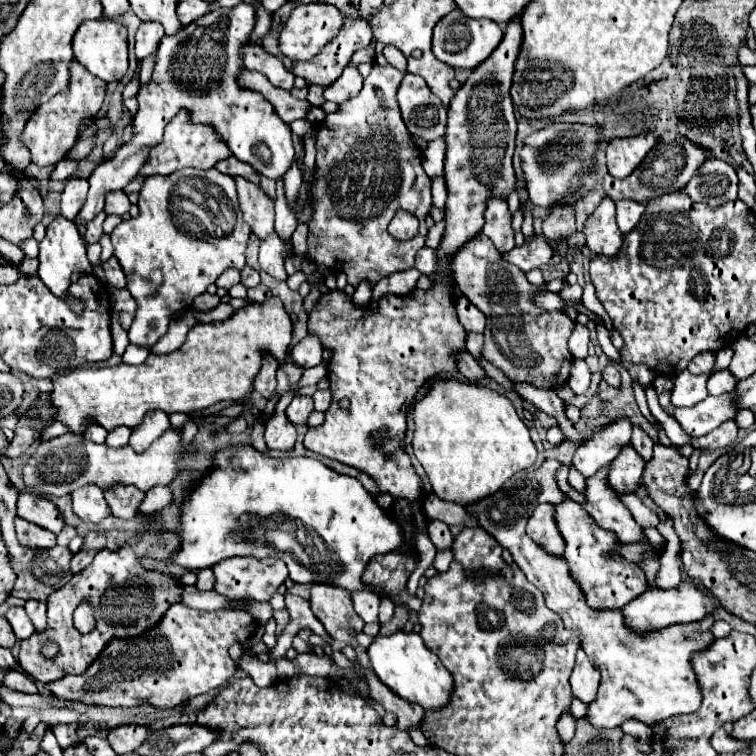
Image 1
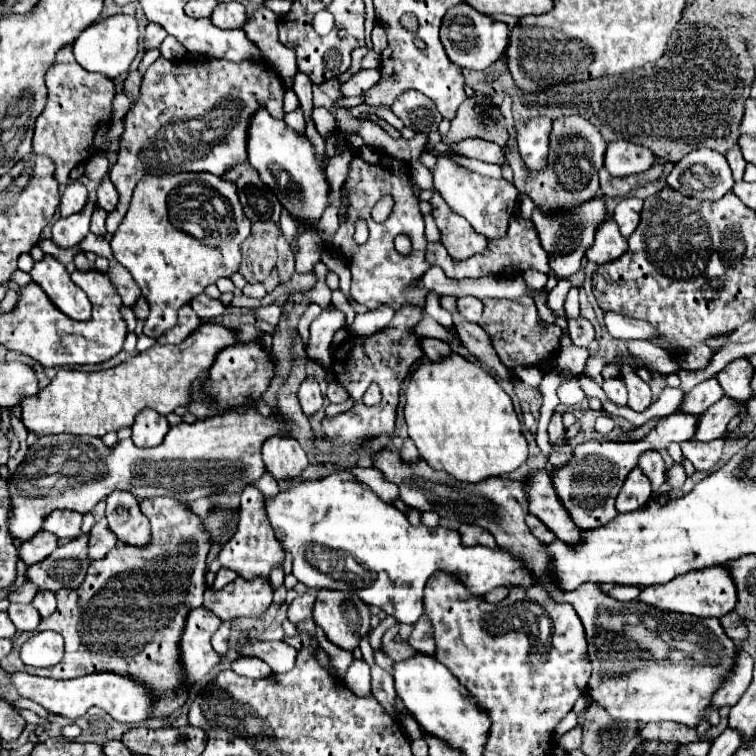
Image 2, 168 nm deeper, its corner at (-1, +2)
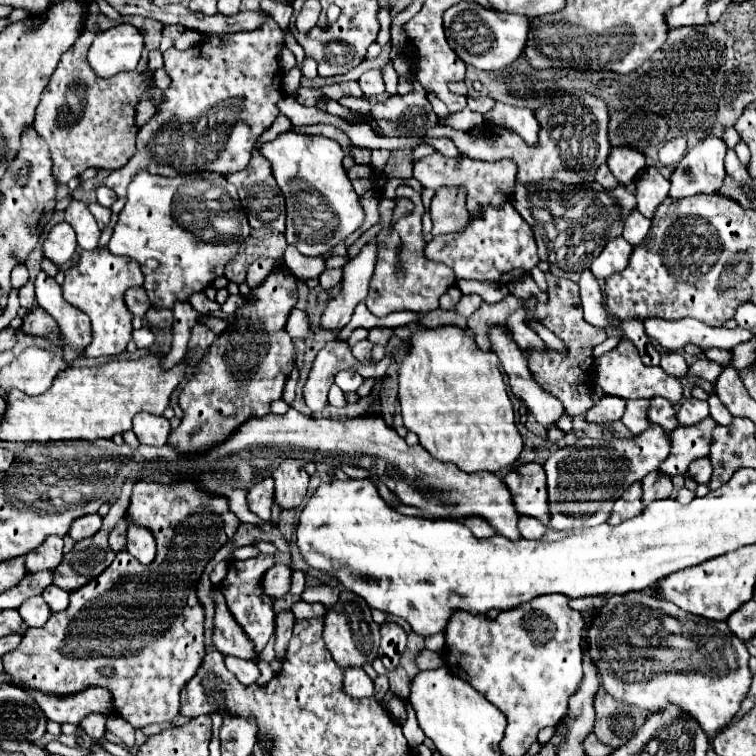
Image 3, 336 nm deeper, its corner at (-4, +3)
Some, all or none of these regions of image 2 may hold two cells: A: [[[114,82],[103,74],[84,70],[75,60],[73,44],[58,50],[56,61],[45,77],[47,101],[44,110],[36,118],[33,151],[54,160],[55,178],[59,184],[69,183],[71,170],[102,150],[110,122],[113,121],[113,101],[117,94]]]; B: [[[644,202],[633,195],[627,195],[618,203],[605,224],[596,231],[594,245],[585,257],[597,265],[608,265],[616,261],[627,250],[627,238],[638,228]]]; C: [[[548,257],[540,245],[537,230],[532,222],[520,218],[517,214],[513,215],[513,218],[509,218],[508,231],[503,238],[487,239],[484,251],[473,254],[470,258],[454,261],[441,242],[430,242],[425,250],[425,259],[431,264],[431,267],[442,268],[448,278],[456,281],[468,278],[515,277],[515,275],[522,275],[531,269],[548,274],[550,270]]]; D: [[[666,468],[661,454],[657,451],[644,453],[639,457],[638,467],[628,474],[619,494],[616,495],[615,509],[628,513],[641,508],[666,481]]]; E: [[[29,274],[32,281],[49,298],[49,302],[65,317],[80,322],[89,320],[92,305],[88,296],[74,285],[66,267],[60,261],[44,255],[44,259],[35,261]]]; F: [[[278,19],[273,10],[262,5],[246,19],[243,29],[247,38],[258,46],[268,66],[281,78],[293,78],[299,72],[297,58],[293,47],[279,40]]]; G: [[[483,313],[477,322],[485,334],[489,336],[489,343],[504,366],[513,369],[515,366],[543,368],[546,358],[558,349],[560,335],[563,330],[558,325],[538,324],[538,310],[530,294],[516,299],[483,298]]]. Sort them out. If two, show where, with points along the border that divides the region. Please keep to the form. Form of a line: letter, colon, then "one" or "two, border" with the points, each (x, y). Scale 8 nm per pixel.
A: one
B: two, border (611, 216), (619, 232), (626, 239)
C: one
D: two, border (639, 466), (639, 469), (649, 481), (652, 490)
E: one
F: one
G: one

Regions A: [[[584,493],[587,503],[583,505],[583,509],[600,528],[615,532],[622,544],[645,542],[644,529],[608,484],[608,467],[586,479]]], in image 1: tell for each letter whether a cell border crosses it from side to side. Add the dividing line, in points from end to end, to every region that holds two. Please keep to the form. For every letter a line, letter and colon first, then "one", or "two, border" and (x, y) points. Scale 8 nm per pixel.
A: one

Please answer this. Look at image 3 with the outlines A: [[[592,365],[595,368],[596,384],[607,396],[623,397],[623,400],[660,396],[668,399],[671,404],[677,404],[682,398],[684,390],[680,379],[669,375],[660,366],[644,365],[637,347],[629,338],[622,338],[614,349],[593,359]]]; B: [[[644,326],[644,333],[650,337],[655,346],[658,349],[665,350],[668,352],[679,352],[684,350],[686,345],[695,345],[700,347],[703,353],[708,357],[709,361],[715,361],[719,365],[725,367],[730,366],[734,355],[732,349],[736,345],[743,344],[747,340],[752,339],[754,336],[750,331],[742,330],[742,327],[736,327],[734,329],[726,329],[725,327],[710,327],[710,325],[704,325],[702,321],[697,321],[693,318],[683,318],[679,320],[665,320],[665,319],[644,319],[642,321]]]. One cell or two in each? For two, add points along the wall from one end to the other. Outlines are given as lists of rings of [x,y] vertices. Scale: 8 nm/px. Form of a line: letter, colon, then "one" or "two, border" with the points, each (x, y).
A: one
B: two, border (731, 350), (713, 346), (704, 351)

